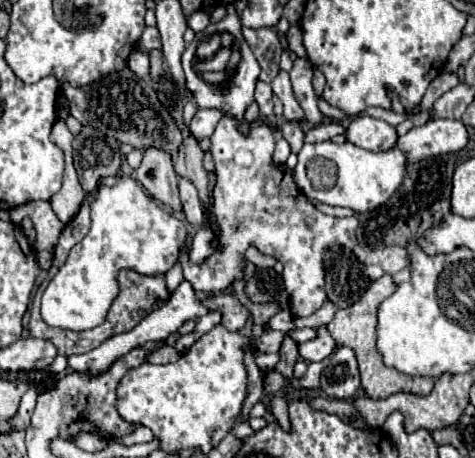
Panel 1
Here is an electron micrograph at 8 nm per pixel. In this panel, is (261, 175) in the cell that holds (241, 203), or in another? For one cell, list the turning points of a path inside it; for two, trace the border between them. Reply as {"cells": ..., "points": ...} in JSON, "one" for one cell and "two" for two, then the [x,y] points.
{"cells":"one","points":[[251,189]]}

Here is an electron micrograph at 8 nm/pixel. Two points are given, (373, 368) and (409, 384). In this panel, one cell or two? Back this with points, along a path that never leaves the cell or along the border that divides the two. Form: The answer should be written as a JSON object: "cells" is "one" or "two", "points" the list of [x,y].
{"cells":"one","points":[[391,378]]}

